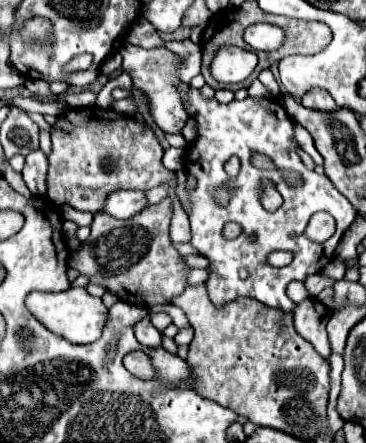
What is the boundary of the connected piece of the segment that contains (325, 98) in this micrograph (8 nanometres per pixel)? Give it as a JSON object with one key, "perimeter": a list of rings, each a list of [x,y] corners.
{"perimeter":[[[310,88],[304,96],[302,96],[302,100],[300,100],[304,106],[308,106],[308,108],[312,108],[312,110],[324,110],[324,112],[328,112],[328,110],[336,110],[338,106],[336,106],[336,102],[332,100],[332,96],[328,94],[328,92],[324,92],[324,90],[316,90],[316,88]]]}

